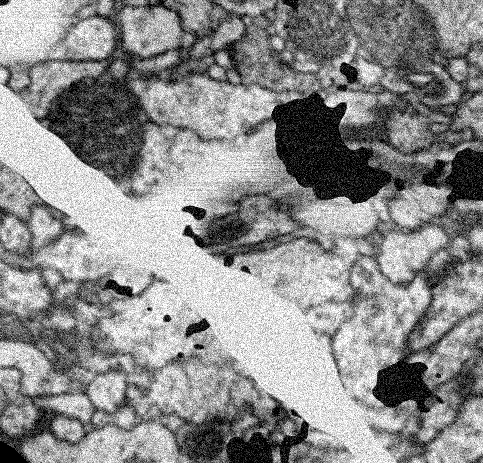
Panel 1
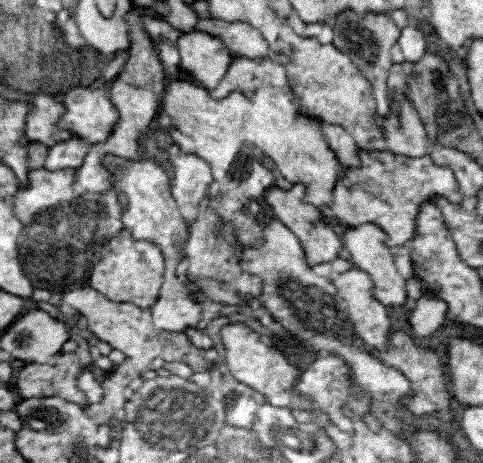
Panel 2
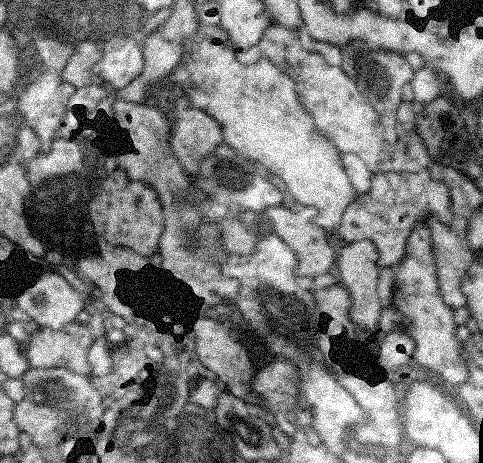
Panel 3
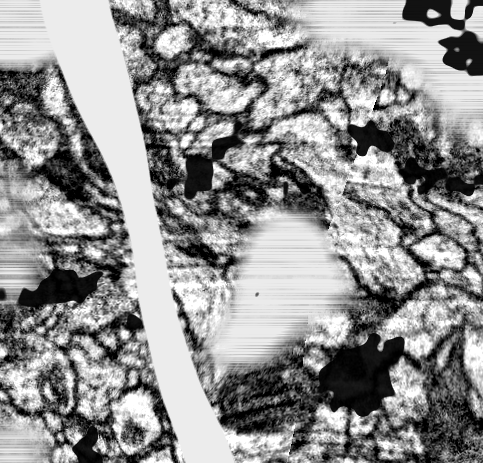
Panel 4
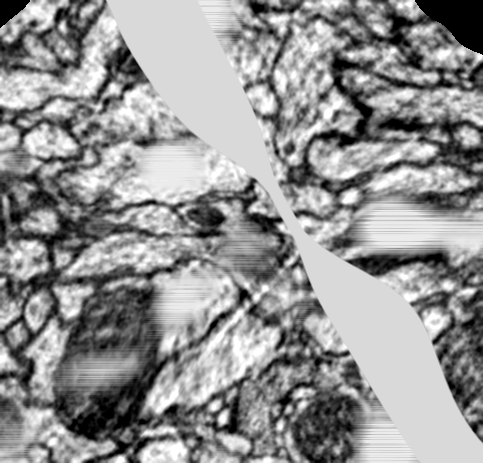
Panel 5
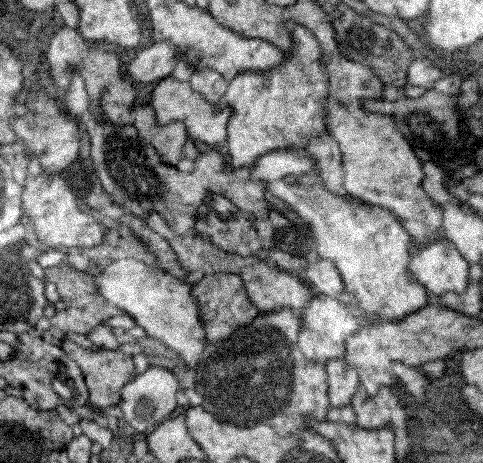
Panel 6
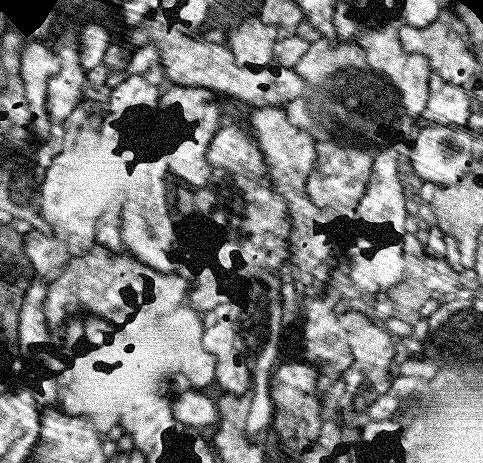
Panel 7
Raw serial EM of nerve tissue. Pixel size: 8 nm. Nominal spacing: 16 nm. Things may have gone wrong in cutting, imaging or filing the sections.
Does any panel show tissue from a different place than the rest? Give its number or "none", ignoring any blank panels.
none

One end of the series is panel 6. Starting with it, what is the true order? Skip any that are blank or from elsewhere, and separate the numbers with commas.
6, 7, 4, 2, 3, 5, 1

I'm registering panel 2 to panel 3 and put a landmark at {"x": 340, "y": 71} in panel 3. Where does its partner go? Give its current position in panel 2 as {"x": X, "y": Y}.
{"x": 333, "y": 48}

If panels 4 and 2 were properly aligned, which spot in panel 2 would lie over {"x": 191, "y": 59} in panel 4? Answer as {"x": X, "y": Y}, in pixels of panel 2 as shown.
{"x": 408, "y": 295}

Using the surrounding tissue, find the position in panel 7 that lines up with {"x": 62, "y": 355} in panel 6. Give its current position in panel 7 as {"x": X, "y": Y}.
{"x": 480, "y": 261}

